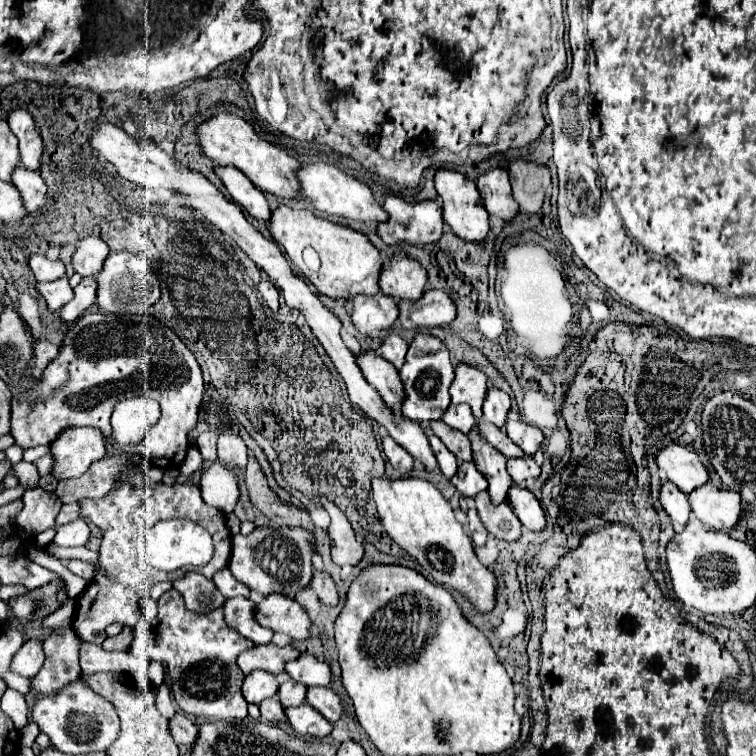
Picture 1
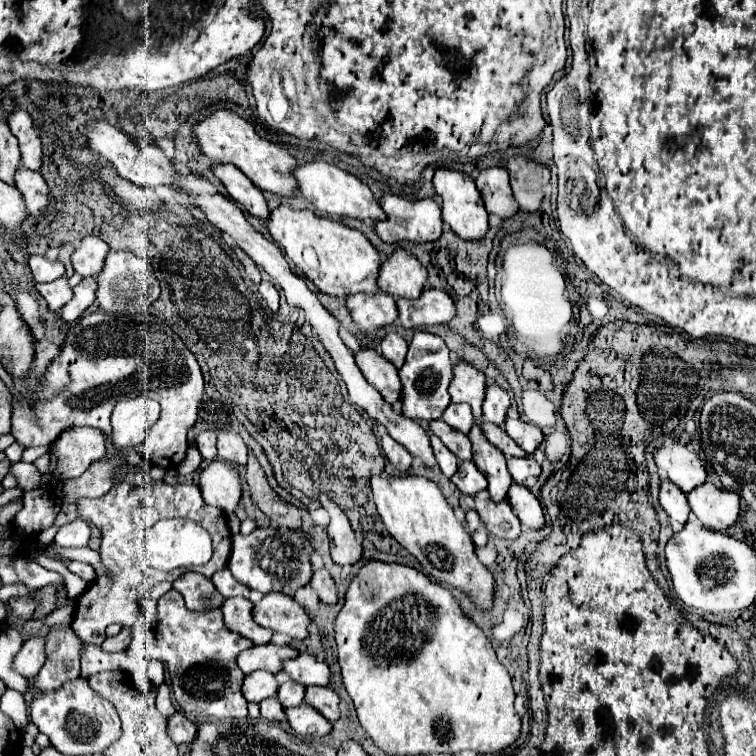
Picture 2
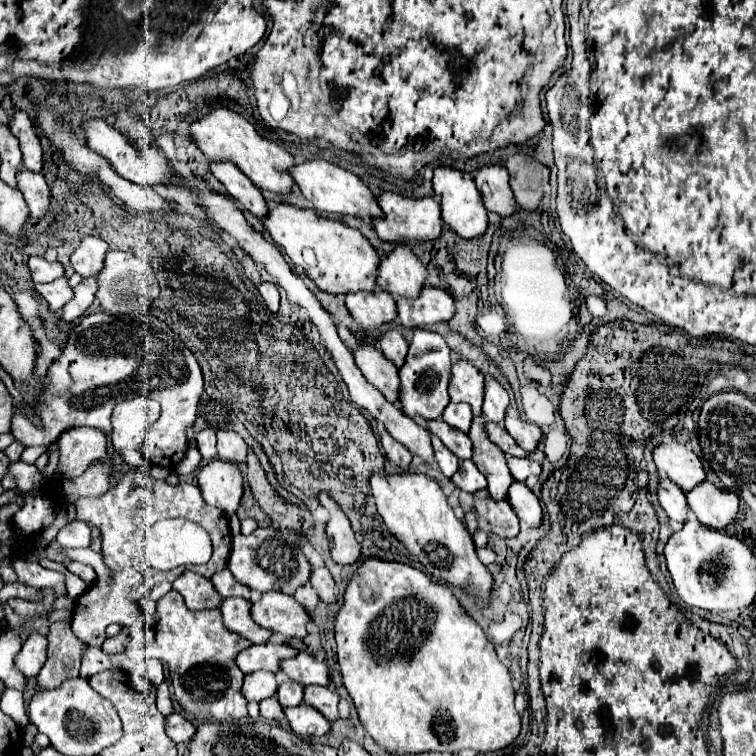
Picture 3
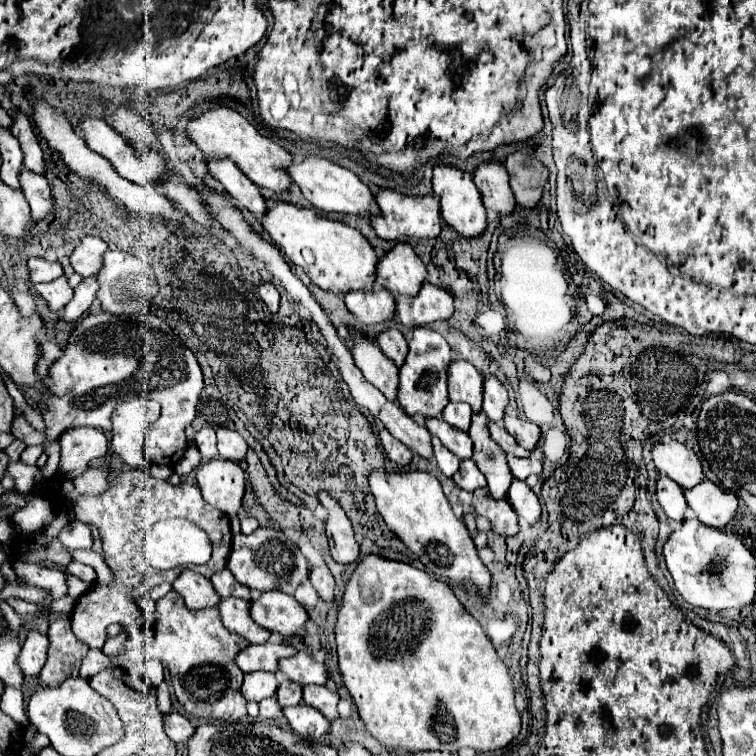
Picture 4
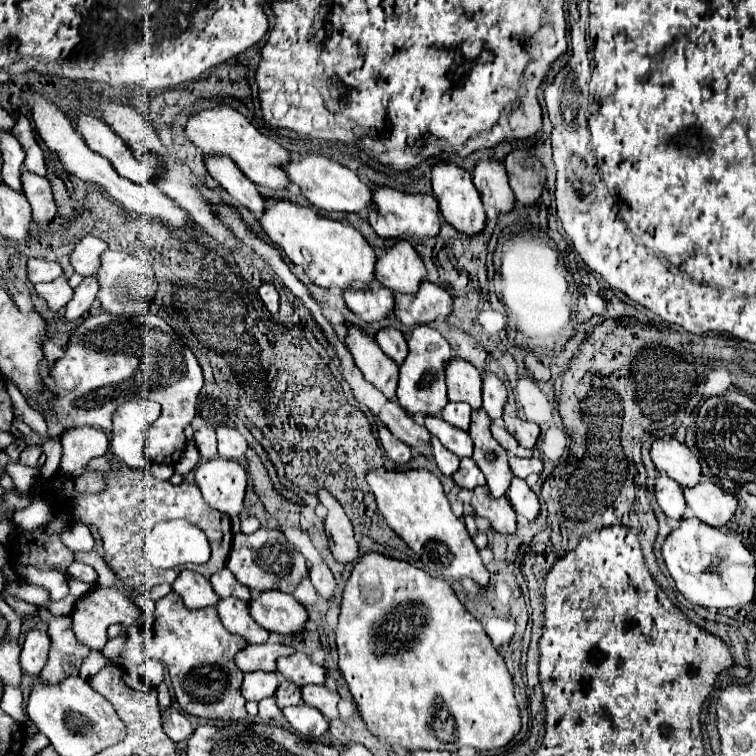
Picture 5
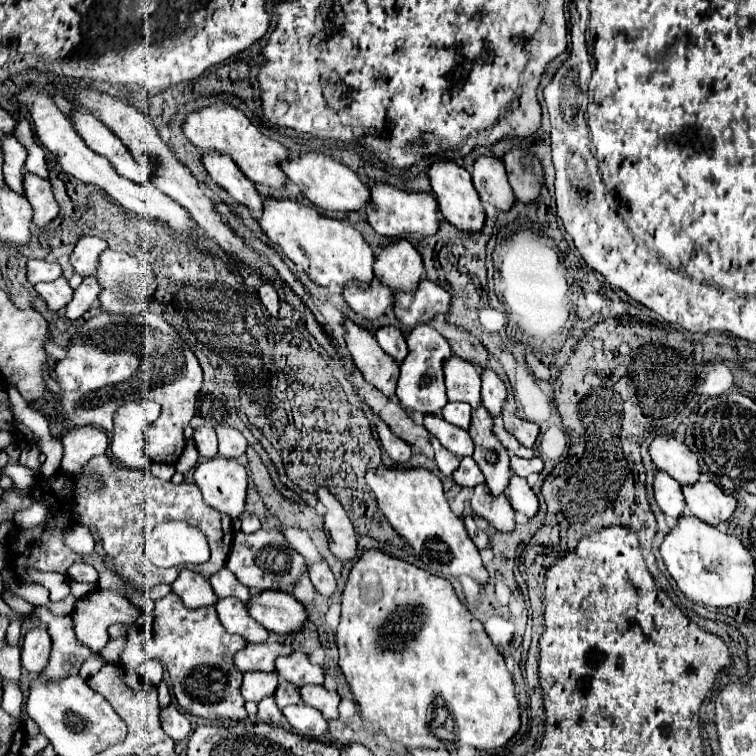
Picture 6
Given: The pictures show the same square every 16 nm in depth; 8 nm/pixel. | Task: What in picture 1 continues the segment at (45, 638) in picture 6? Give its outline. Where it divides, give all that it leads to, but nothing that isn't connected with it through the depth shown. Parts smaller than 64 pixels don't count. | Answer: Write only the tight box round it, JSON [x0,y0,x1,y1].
[10,638,44,678]

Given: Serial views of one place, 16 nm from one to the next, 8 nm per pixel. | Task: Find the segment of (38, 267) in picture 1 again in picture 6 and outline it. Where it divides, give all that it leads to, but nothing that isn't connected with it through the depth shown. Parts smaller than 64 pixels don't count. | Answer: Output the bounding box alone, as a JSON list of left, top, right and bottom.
[28,260,62,284]

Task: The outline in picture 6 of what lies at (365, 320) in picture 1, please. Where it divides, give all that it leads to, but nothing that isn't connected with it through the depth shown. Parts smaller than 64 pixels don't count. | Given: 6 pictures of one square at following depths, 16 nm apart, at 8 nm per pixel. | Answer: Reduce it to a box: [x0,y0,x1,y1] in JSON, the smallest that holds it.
[344,280,392,322]

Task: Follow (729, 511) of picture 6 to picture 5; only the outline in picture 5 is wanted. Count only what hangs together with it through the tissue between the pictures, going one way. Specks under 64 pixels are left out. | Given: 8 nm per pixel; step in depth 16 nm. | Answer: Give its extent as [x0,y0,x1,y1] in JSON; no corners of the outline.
[684,482,738,526]

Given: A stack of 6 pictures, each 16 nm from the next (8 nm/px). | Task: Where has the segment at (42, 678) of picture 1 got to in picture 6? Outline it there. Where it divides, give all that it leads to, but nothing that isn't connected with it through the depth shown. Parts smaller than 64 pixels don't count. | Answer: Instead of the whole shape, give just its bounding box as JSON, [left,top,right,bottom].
[34,606,90,682]

